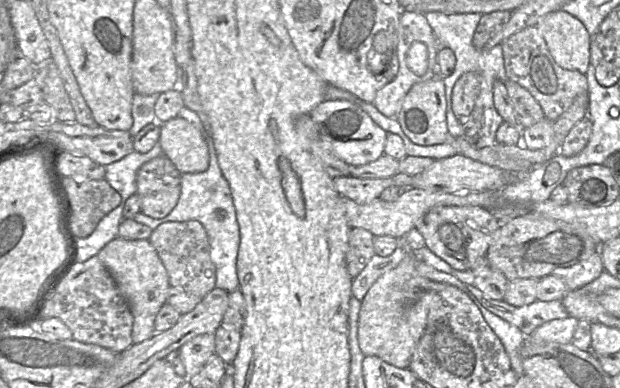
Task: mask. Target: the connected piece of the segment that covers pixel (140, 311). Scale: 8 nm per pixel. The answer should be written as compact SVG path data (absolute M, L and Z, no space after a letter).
M116 237L97 254L100 261L114 279L119 293L133 315L132 342L139 344L155 333L155 318L166 303L170 288L168 273L148 239L128 240Z

